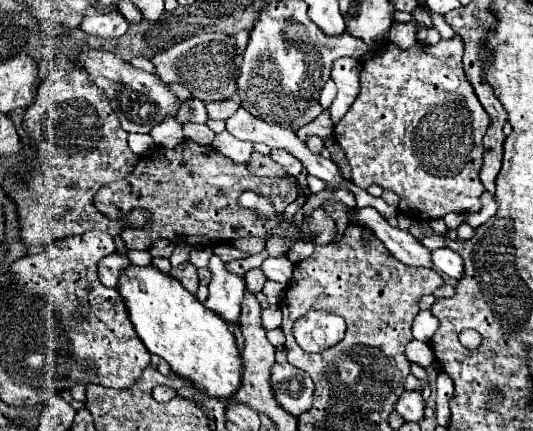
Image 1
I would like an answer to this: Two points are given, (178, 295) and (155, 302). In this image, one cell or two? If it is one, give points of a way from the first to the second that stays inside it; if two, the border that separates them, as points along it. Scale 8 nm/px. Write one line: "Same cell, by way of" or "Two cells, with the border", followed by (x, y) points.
Same cell, by way of (165, 292)

